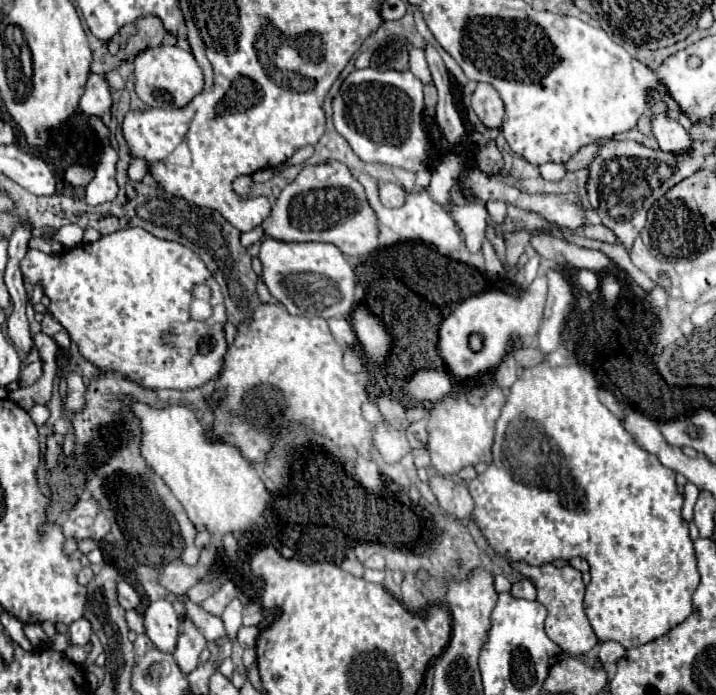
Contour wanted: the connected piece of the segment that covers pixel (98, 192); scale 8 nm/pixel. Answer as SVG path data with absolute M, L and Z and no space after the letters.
M106 148L100 154L96 178L92 178L92 182L86 186L88 204L104 204L104 202L112 202L116 198L116 194L118 194L118 184L114 178L116 160L118 160L118 156L116 156L114 148Z

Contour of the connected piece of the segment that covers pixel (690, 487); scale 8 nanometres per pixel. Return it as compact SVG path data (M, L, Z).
M686 482L686 486L684 486L684 508L682 508L682 514L686 520L692 520L692 510L694 510L698 492L700 490L692 482Z

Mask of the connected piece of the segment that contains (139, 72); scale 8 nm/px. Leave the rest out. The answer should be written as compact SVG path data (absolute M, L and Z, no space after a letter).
M156 46L138 52L134 58L134 78L136 78L136 94L138 98L154 108L176 108L190 102L204 86L204 76L188 50L180 46Z

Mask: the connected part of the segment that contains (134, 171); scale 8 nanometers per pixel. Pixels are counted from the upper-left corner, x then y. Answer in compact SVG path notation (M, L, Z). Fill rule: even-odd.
M132 160L128 166L128 178L130 180L142 180L146 176L146 164L144 160Z

